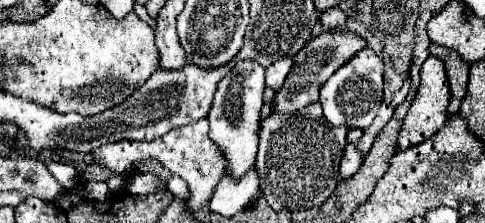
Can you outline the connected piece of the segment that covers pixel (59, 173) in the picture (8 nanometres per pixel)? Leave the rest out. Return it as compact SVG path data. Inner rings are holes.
M47 162L45 165L64 187L72 189L77 186L77 171L73 165L63 165L55 162Z

